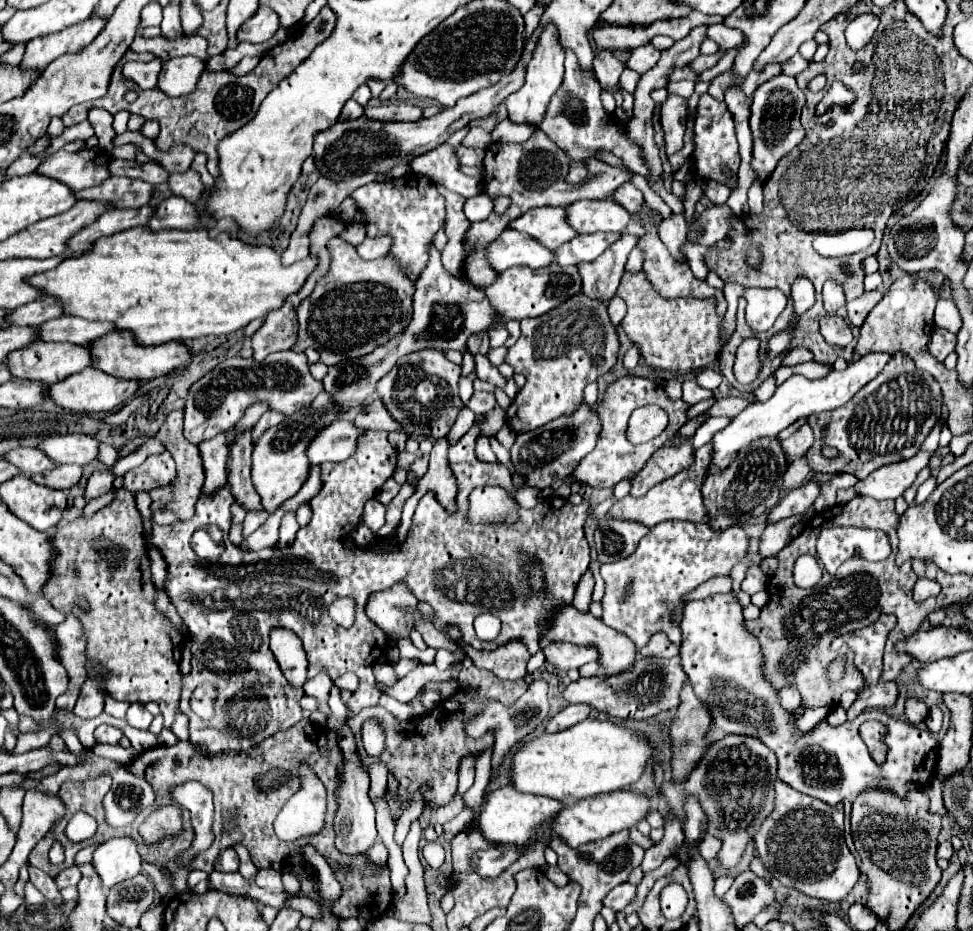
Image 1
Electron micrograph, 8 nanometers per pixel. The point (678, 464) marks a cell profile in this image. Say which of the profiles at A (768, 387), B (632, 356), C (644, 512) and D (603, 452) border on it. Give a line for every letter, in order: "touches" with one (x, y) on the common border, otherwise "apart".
A: apart
B: apart
C: touches (666, 478)
D: touches (647, 461)

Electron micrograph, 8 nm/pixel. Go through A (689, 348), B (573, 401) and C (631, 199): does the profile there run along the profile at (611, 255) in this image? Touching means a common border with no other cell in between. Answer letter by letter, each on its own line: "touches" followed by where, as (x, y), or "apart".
A: touches (619, 281)
B: touches (594, 297)
C: apart

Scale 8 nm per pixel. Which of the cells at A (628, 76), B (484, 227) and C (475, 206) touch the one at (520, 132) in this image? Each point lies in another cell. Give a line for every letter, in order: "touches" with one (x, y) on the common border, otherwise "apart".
A: apart
B: touches (515, 142)
C: apart

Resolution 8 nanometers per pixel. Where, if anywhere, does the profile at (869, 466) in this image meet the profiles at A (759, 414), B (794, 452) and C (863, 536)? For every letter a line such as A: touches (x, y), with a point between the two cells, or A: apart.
A: touches (853, 395)
B: touches (814, 439)
C: apart

